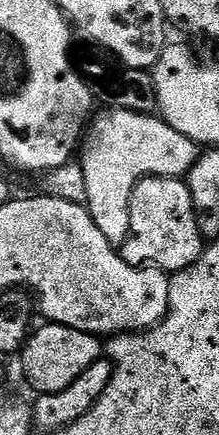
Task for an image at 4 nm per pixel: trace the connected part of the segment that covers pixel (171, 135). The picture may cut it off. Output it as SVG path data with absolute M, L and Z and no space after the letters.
M106 108L100 112L91 119L80 145L80 163L88 189L88 198L84 206L90 211L90 216L96 222L100 234L104 234L104 238L108 238L110 244L121 246L130 233L132 190L136 190L136 186L146 176L185 177L190 167L198 161L200 148L192 138L184 138L180 130L172 130L172 126L168 126L161 115L145 116L139 112L129 112L119 108Z

